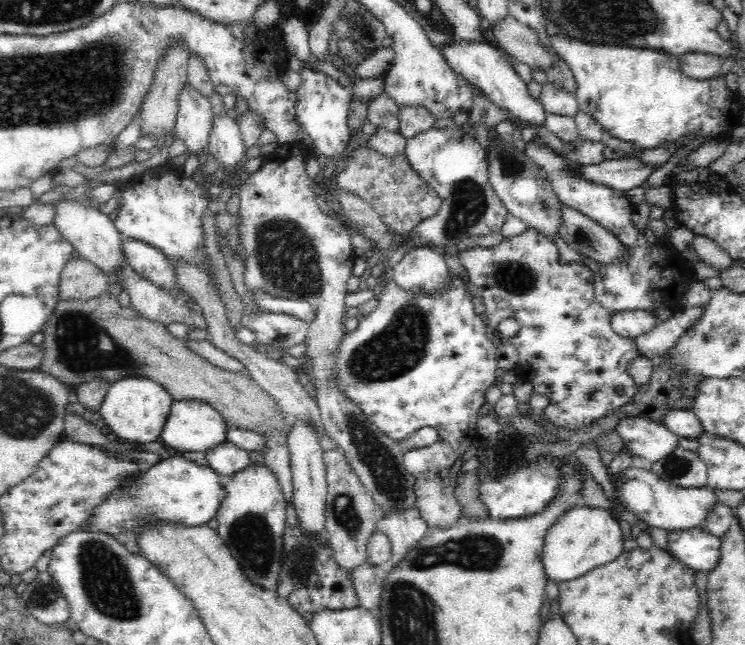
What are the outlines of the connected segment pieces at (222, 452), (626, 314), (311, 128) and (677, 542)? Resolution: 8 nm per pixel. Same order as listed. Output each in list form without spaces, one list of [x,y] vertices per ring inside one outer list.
[[[229,441],[222,446],[212,447],[205,456],[208,458],[209,468],[221,477],[234,476],[234,473],[242,472],[242,469],[251,465],[249,454]]]
[[[638,308],[613,313],[610,319],[612,328],[627,339],[636,339],[656,328],[660,320],[652,312]]]
[[[311,64],[305,65],[300,76],[304,84],[298,90],[298,101],[295,104],[297,121],[310,136],[314,155],[322,154],[332,164],[336,158],[344,157],[346,146],[350,142],[351,132],[348,128],[347,118],[352,101],[351,94],[338,81],[328,75],[312,71]]]
[[[705,525],[674,531],[669,540],[669,549],[681,564],[693,572],[710,574],[718,566],[721,557],[721,539],[708,532]]]

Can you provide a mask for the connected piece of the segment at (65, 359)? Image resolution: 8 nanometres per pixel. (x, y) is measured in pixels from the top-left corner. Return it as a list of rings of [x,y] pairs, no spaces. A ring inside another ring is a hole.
[[[102,293],[93,299],[58,301],[48,322],[42,327],[43,356],[38,370],[56,377],[63,384],[84,384],[93,378],[102,378],[108,382],[117,381],[126,376],[142,376],[154,379],[170,393],[173,400],[198,399],[206,401],[216,409],[227,424],[228,428],[238,430],[253,430],[259,436],[278,428],[283,436],[290,436],[296,422],[286,416],[270,396],[256,381],[242,372],[232,372],[210,364],[198,353],[190,351],[184,341],[172,338],[166,334],[167,328],[160,326],[158,321],[144,319],[131,307],[120,307],[118,300]]]

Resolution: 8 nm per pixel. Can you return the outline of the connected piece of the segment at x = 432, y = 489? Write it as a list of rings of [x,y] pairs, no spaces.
[[[437,475],[426,479],[416,479],[414,489],[418,497],[418,510],[429,527],[450,528],[462,516],[462,508],[453,490],[449,488],[447,482],[438,481]]]

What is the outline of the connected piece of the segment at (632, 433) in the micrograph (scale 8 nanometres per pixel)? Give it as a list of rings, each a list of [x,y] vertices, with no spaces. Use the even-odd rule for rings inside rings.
[[[644,417],[622,419],[618,434],[632,455],[656,463],[680,446],[679,437],[666,426],[659,426]]]

